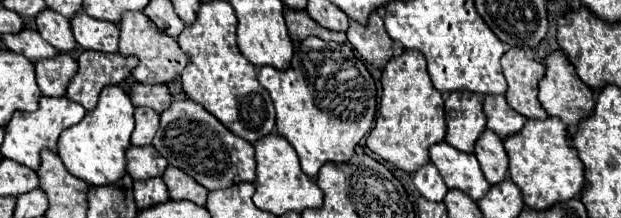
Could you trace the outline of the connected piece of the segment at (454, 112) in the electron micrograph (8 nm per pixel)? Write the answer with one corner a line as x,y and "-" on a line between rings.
451,92
445,98
447,136
445,142
463,152
473,152
473,144
485,130
481,98
473,92

